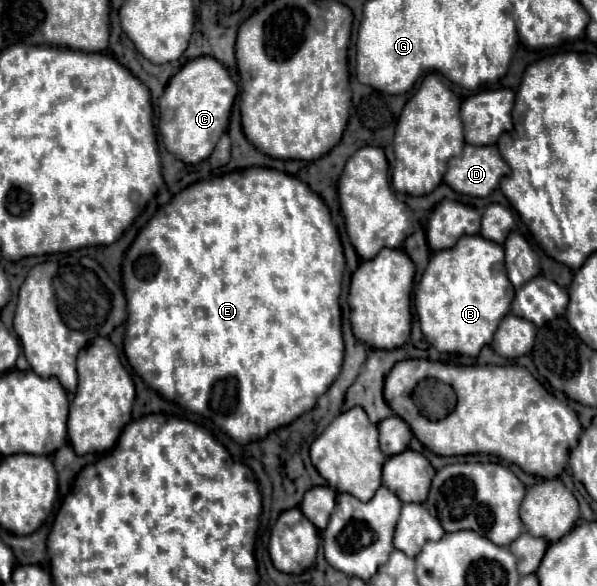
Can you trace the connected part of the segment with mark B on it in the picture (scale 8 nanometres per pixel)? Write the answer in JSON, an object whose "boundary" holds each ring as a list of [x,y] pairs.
{"boundary":[[[464,235],[452,249],[434,253],[422,275],[422,281],[414,289],[414,305],[426,341],[442,353],[458,353],[470,357],[478,357],[480,349],[492,343],[498,323],[510,313],[512,299],[514,287],[506,275],[504,247],[498,243],[490,243],[480,235]]]}

